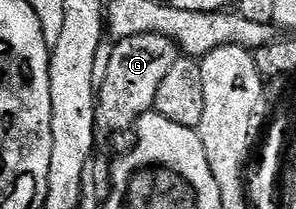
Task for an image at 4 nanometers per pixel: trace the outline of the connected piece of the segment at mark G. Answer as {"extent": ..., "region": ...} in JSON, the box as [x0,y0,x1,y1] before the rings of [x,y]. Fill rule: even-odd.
{"extent":[95,34,181,135],"region":[[[142,34],[120,38],[115,42],[113,56],[109,60],[109,68],[105,76],[98,79],[97,97],[95,100],[95,132],[96,135],[119,134],[122,130],[130,131],[138,122],[140,114],[149,114],[154,111],[157,100],[157,88],[161,88],[161,80],[169,73],[169,68],[181,57],[181,51],[173,40],[160,34]]]}

